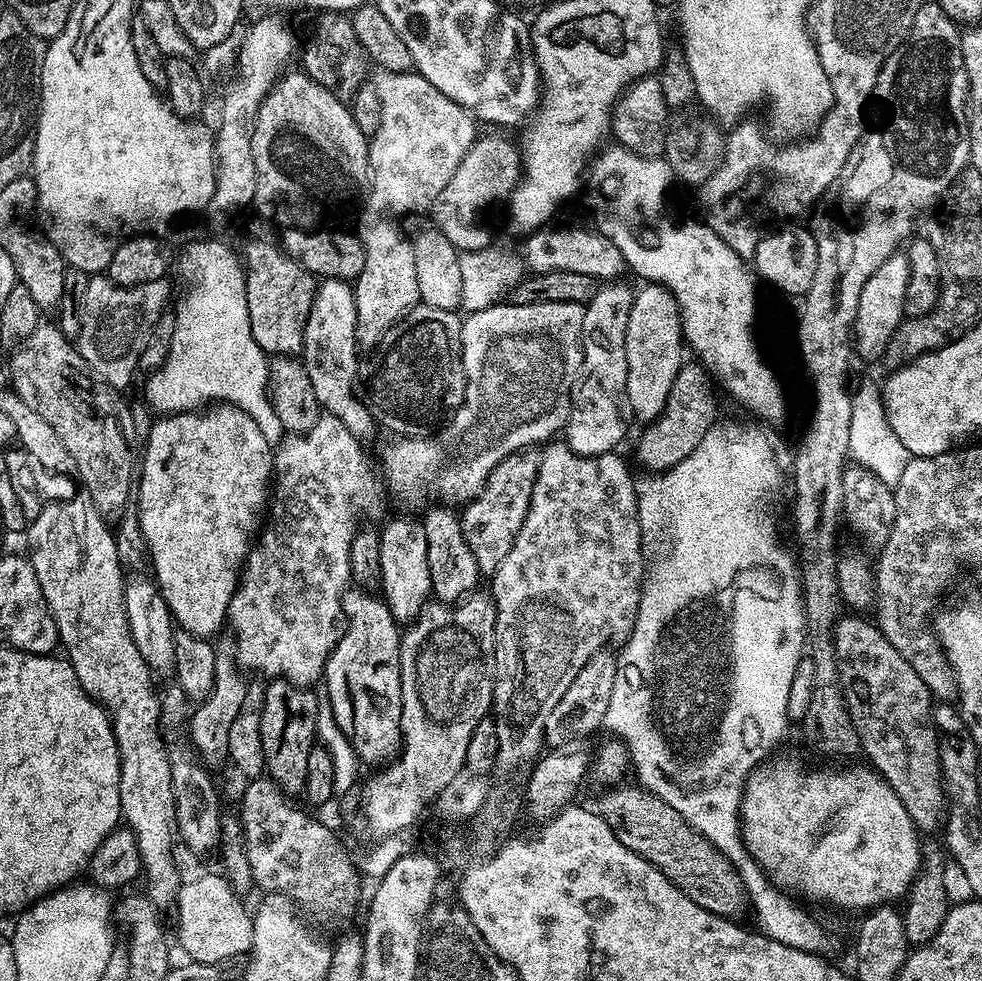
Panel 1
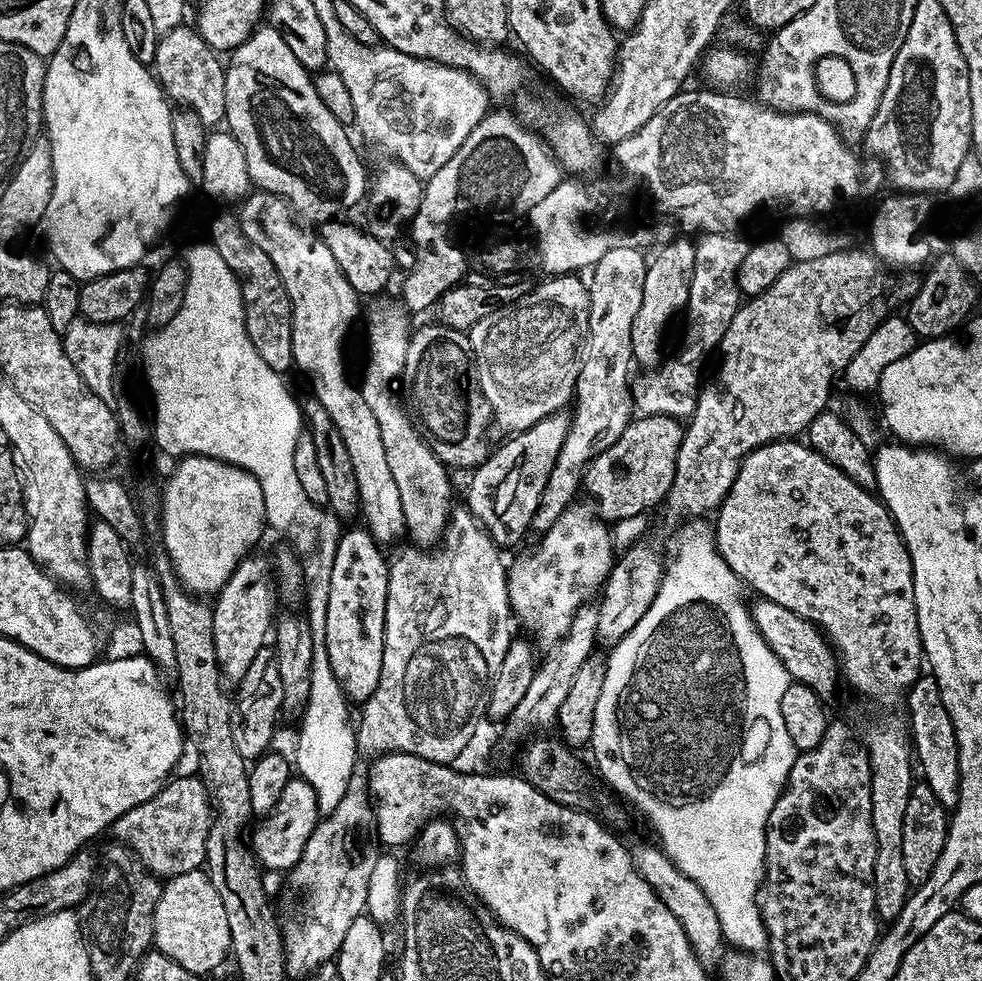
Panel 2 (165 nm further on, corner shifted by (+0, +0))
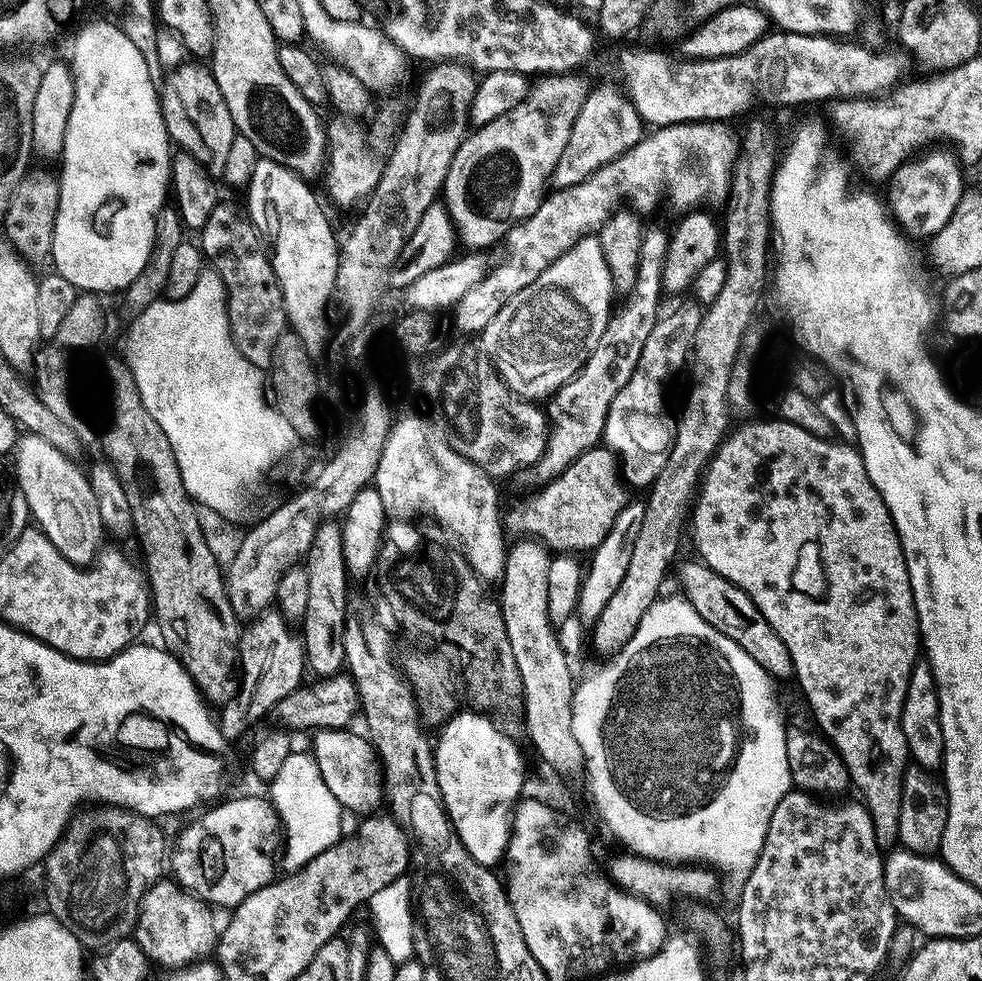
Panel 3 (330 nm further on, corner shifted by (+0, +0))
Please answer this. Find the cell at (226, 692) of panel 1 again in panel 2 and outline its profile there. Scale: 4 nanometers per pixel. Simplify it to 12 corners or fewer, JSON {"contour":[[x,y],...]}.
{"contour":[[244,557],[212,606],[215,653],[238,684],[274,622],[271,565]]}

